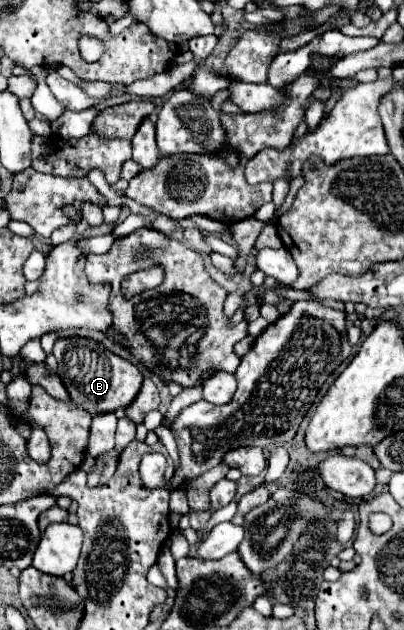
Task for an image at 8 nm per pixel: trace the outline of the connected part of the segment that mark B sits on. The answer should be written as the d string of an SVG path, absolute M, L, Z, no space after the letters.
M86 337L56 339L52 353L58 361L58 375L62 377L72 397L72 403L76 407L90 411L92 415L126 407L140 391L144 379L142 371L132 361L118 357L116 353L108 351L104 345L96 343L94 339L86 339Z

